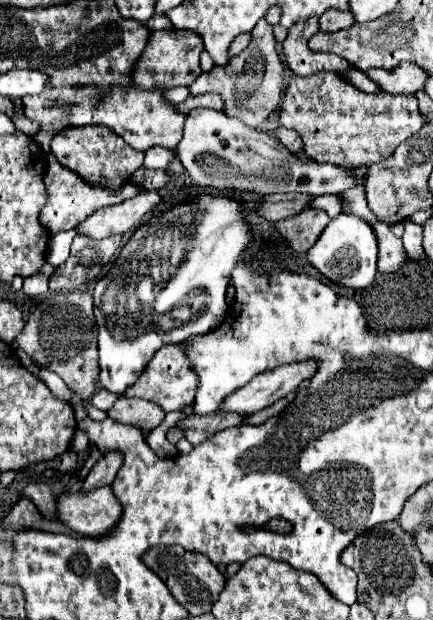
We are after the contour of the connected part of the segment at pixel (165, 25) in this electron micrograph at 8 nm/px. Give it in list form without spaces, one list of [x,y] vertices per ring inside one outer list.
[[[153,15],[149,21],[147,21],[147,27],[149,31],[159,31],[159,29],[173,29],[169,19],[165,15]]]

